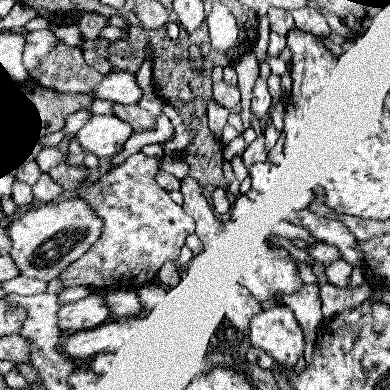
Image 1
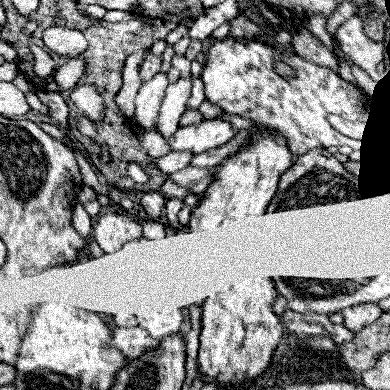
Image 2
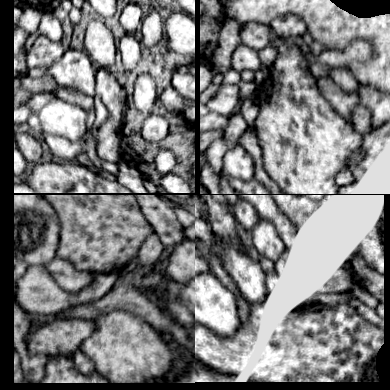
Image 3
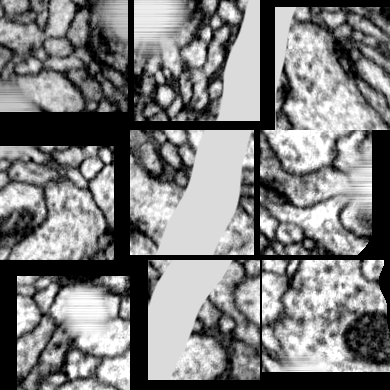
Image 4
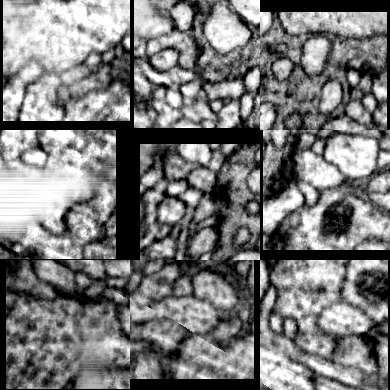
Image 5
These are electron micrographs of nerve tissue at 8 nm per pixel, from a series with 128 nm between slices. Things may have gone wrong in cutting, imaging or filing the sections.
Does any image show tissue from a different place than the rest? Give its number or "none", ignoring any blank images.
none

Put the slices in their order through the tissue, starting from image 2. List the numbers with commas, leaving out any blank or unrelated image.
2, 5, 3, 1, 4

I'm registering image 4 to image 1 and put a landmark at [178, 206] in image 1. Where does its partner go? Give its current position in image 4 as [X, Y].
[97, 200]

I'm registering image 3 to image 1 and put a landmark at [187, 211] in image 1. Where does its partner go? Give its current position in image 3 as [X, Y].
[167, 200]

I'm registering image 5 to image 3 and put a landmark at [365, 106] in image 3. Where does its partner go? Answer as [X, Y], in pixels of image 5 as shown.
[46, 89]

